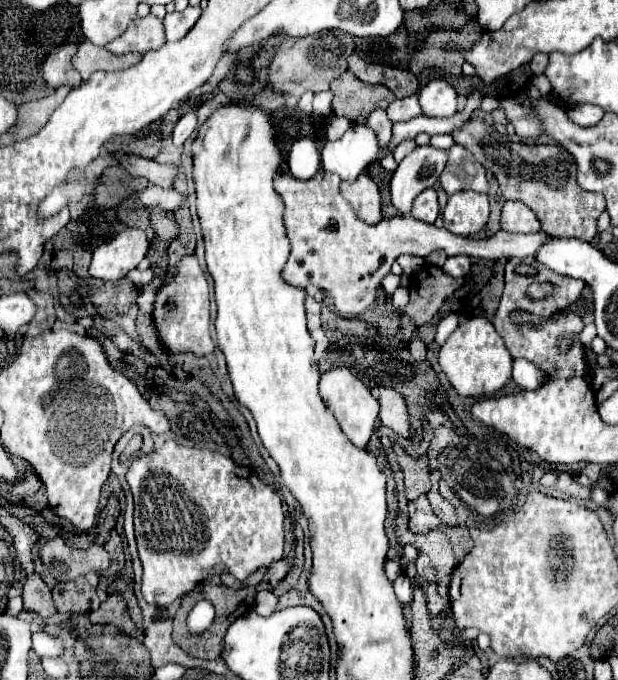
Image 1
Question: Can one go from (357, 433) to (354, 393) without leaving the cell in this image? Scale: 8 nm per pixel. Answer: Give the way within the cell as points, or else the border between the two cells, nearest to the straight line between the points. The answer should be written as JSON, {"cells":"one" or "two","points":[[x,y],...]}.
{"cells":"one","points":[[363,416]]}

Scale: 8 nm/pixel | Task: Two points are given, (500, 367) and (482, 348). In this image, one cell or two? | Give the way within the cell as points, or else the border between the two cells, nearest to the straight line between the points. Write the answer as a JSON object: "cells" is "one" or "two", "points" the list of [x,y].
{"cells":"one","points":[[498,353]]}

